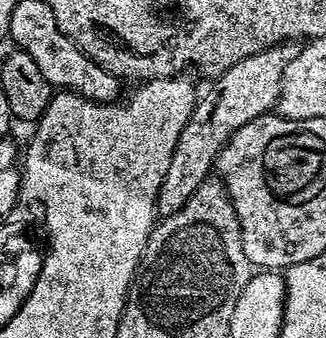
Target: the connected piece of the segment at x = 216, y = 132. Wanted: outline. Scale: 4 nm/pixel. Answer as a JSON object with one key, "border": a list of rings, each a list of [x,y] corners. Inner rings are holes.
{"border":[[[285,42],[274,48],[267,48],[226,70],[221,76],[215,77],[212,92],[216,97],[212,100],[212,105],[197,103],[196,108],[192,111],[192,116],[188,119],[187,126],[182,130],[178,142],[174,146],[174,154],[170,158],[170,170],[162,178],[162,186],[158,190],[156,199],[156,210],[161,217],[173,216],[186,202],[190,202],[190,194],[202,186],[202,182],[209,179],[210,173],[214,168],[214,161],[228,142],[228,137],[232,136],[246,122],[254,118],[271,113],[276,105],[276,99],[280,96],[280,76],[284,72],[284,66],[291,62],[298,51],[297,45],[292,42]]]}

